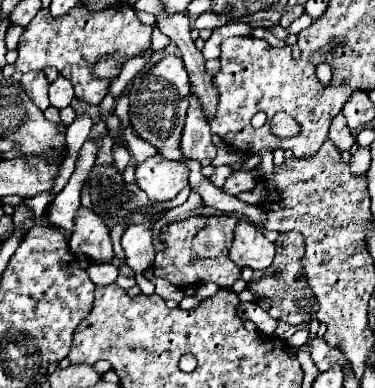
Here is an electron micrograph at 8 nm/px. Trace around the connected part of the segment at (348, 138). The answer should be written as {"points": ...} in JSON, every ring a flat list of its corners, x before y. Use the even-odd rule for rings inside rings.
{"points":[[339,113,333,123,331,123,331,129,329,129,329,139,335,143,335,147,339,147,341,151,349,151,355,143,349,127,347,127,347,121,345,117]]}

